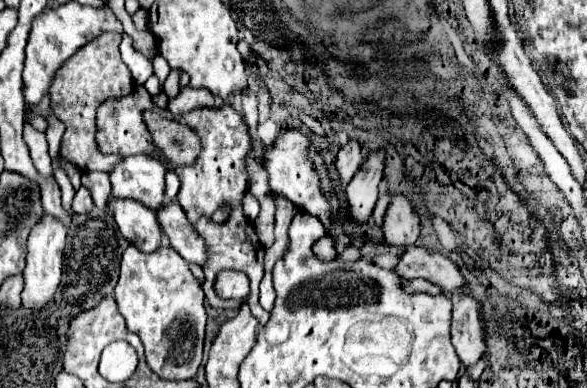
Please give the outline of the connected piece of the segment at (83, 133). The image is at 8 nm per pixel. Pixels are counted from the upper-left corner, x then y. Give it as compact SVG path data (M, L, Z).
M102 33L76 55L72 55L62 69L58 69L56 79L52 83L52 113L66 125L66 133L62 137L62 157L80 167L82 171L104 171L110 173L116 163L124 161L122 155L116 153L100 153L96 145L96 109L102 101L110 97L122 97L132 93L134 79L130 69L120 59L120 33Z

